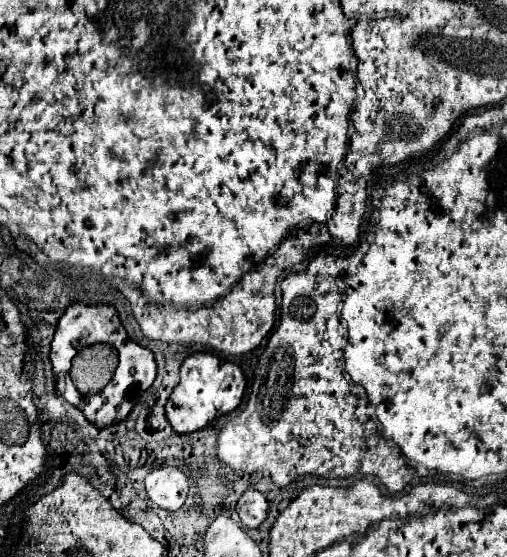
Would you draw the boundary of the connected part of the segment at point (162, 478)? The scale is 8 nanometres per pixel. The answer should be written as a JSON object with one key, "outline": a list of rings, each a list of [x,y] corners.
{"outline":[[[158,468],[146,476],[146,492],[164,510],[178,510],[188,496],[188,476],[180,468]]]}

